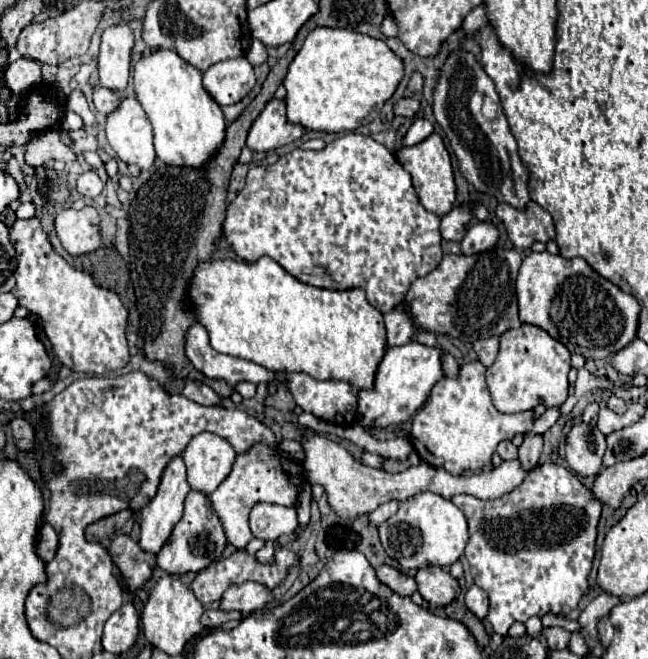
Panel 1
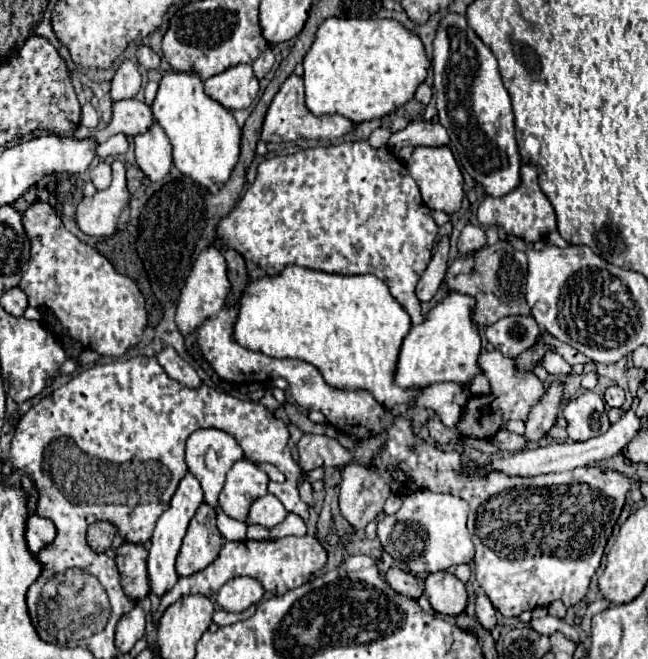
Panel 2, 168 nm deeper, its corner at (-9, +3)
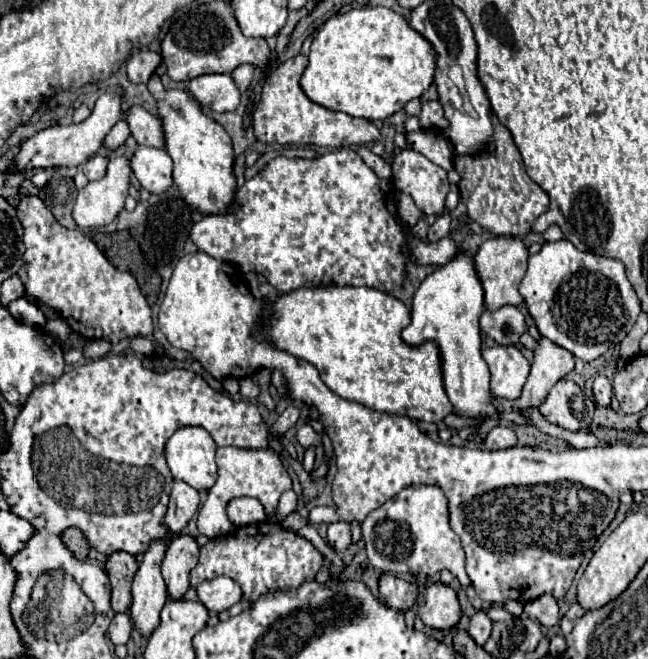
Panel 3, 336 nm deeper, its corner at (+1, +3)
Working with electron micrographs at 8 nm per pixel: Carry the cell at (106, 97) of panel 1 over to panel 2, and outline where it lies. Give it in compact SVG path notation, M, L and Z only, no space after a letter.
M136 98L120 100L112 104L112 122L108 124L108 128L102 130L102 138L108 138L118 132L124 132L134 138L142 132L148 132L150 124L154 124L150 106Z

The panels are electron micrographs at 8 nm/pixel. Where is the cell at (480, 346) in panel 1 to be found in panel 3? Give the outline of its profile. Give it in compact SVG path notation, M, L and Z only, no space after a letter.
M504 306L480 316L480 330L500 346L518 346L522 334L528 332L526 318L516 306Z

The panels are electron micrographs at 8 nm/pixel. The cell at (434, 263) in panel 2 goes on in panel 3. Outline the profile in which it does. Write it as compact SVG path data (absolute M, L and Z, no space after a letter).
M442 214L438 216L438 220L428 228L428 240L430 242L438 242L440 238L448 236L450 234L450 216L448 214Z

